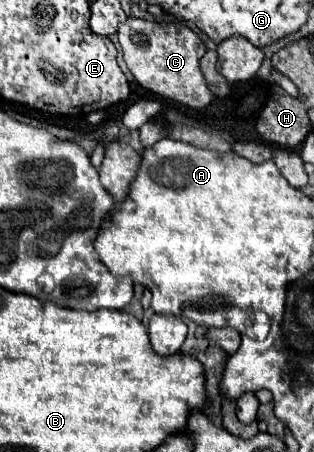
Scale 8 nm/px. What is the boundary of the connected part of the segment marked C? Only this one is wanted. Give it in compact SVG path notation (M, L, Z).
M129 18L119 26L119 42L123 58L137 84L153 94L179 102L189 108L205 108L213 100L213 92L207 88L205 78L199 70L199 60L205 54L205 44L201 38L179 22L159 24L139 18Z

